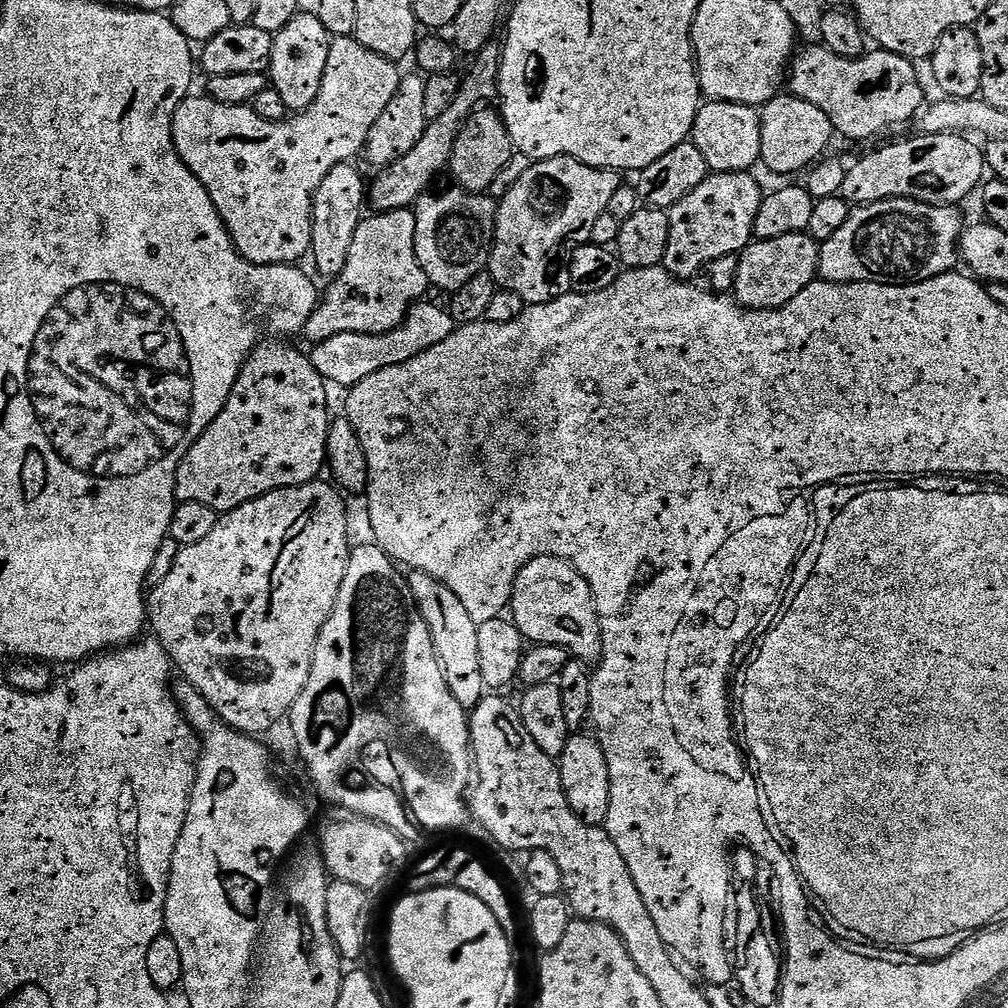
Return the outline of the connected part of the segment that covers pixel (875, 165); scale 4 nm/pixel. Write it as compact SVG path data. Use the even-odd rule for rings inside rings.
M947 132L933 136L916 134L913 140L888 144L848 168L840 195L853 206L898 198L921 200L927 204L963 205L963 200L976 187L976 191L981 187L986 176L981 145L968 140L971 139L967 135Z

